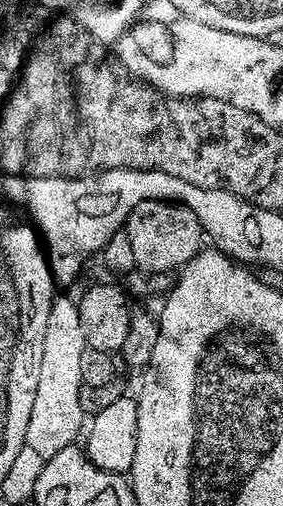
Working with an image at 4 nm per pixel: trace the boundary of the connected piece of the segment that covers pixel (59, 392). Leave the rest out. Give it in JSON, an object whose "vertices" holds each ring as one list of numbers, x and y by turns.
{"vertices":[[76,283,69,291,63,291,54,298,53,308,49,315,49,323,45,323,45,347,41,351,41,367,37,379,37,395,33,395,33,415,29,415,29,427,25,431,26,448,32,449,39,459,48,459,57,455,61,447,59,433,79,433,85,429,85,414,81,411,81,395,83,380,81,379,81,351,87,349,85,331,81,331,79,318,79,301,83,297,84,286]]}

